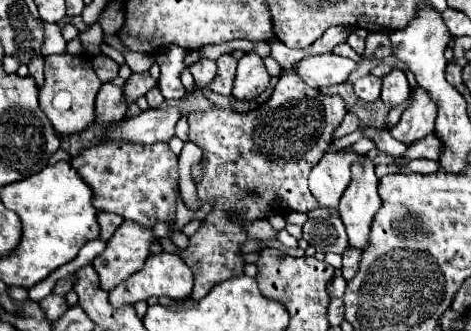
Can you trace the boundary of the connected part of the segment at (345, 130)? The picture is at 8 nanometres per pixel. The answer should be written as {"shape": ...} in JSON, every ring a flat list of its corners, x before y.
{"shape":[[347,114,347,116,343,118,343,122,339,124,339,128,333,132,333,140,351,134,351,132,355,132,357,128,359,128,359,120,357,120,353,114]]}

